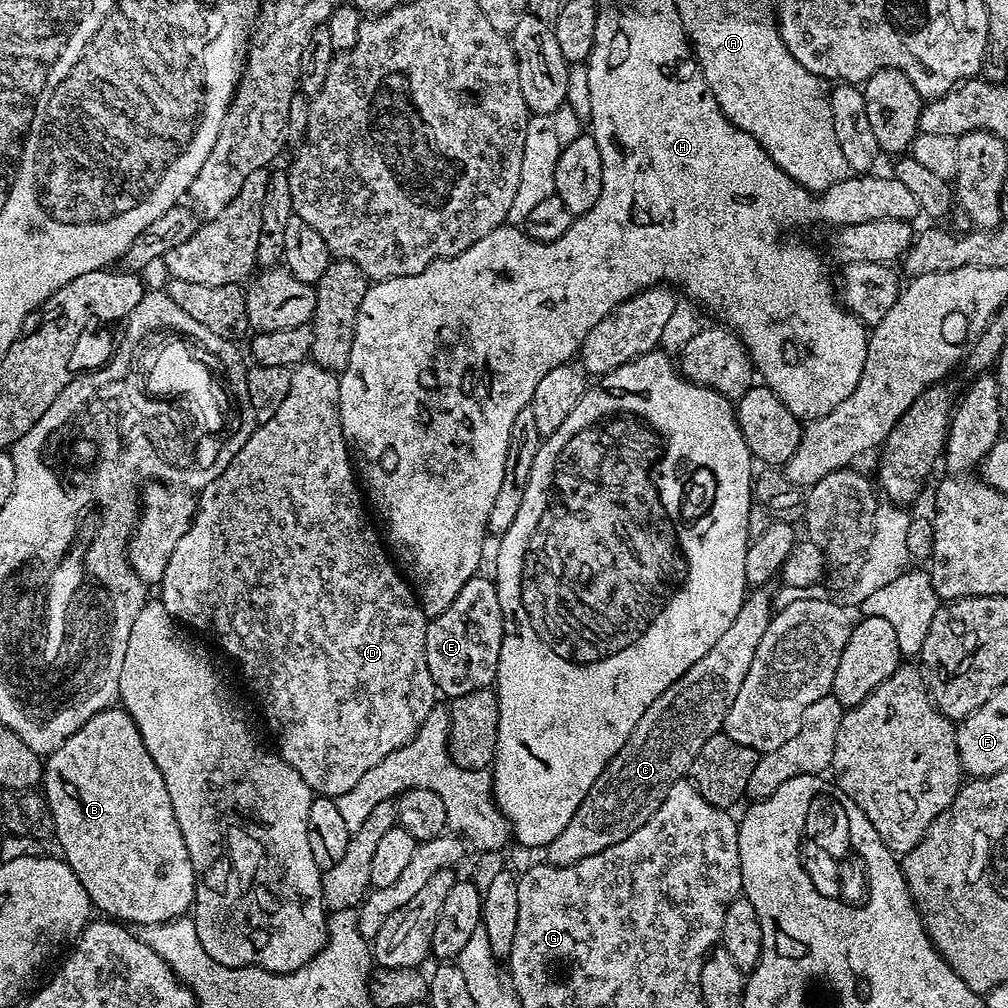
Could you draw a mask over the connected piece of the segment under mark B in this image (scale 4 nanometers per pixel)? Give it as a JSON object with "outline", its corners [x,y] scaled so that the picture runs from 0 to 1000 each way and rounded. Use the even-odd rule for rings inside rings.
{"outline":[[[112,700],[93,708],[77,725],[69,728],[69,732],[65,732],[65,736],[62,736],[62,740],[58,740],[58,744],[47,747],[44,754],[42,788],[48,793],[48,799],[52,805],[54,819],[56,820],[54,833],[55,836],[60,836],[60,841],[63,844],[62,846],[63,856],[70,859],[73,867],[77,867],[77,875],[81,875],[88,894],[94,900],[96,897],[103,904],[100,906],[104,910],[114,910],[116,914],[126,915],[128,918],[160,917],[166,913],[175,913],[191,900],[194,891],[194,868],[190,863],[188,847],[185,847],[181,823],[177,823],[177,812],[173,812],[173,800],[169,800],[169,788],[165,784],[165,776],[161,776],[161,768],[157,764],[153,752],[149,752],[149,744],[145,744],[137,720],[132,716],[130,710],[123,705],[122,701]]]}

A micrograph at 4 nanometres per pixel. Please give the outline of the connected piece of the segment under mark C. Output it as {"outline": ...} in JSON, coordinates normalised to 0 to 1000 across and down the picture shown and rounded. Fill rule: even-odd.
{"outline":[[[751,582],[739,590],[732,609],[728,609],[728,617],[724,617],[716,633],[712,633],[712,637],[708,637],[708,641],[704,641],[704,645],[700,645],[700,649],[696,649],[696,653],[692,653],[692,657],[688,657],[681,669],[674,671],[658,688],[649,692],[641,708],[633,712],[633,720],[629,720],[617,744],[613,744],[597,768],[593,768],[581,792],[577,792],[573,804],[569,804],[569,812],[565,812],[562,823],[558,823],[558,827],[554,827],[554,831],[544,837],[543,856],[549,861],[572,857],[577,851],[585,851],[585,847],[593,847],[609,839],[609,835],[617,835],[617,831],[625,831],[629,823],[633,823],[645,813],[649,804],[653,804],[659,795],[664,780],[684,769],[692,744],[696,744],[703,732],[717,723],[718,710],[736,681],[736,673],[740,673],[740,665],[744,665],[744,657],[748,657],[748,645],[752,645],[752,637],[756,637],[756,629],[760,629],[760,621],[764,621],[767,610],[767,588],[761,582]]]}

